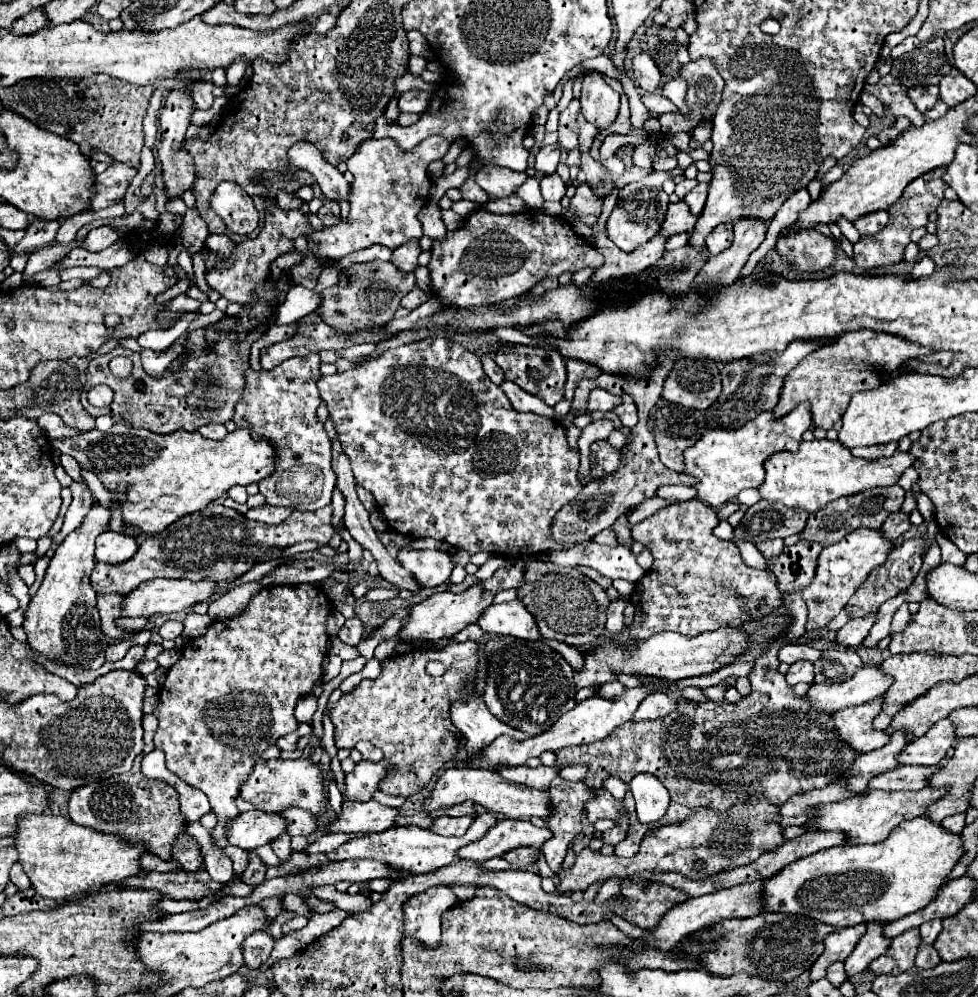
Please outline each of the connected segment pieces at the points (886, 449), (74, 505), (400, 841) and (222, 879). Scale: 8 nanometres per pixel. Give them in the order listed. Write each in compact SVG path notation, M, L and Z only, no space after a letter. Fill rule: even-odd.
M889 443L889 445L873 445L869 449L865 447L857 447L857 449L851 449L851 453L855 457L863 457L863 459L881 459L881 457L889 457L897 451L897 443Z
M73 481L71 483L71 495L73 495L73 501L65 513L65 523L63 523L63 529L53 537L53 541L59 545L67 533L71 533L73 529L77 529L83 521L83 517L89 513L91 505L93 505L93 495L89 491L89 487L83 483L83 481Z
M483 813L479 815L473 825L467 829L465 835L461 837L443 837L433 833L431 829L421 829L421 827L391 827L383 833L369 833L361 839L353 839L345 845L341 845L337 851L327 853L331 861L337 859L355 859L355 857L373 857L373 859L385 859L389 867L399 869L399 871L409 871L411 875L421 875L421 873L433 873L445 865L453 865L453 861L459 861L457 849L463 845L469 845L477 839L481 839L499 819L493 817L493 813Z
M199 821L189 823L187 825L187 833L197 837L201 851L205 855L205 869L207 873L219 881L219 883L227 883L233 877L233 867L231 867L231 859L215 845L215 841L211 839L211 831L205 829Z

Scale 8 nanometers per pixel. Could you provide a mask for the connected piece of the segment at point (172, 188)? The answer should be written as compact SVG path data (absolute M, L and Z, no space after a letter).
M175 89L175 91L169 93L169 97L165 101L165 107L161 109L161 115L159 115L161 143L157 147L157 157L159 157L161 165L163 165L163 185L165 185L167 199L181 197L185 191L193 189L193 183L197 179L193 159L189 157L189 153L183 147L183 143L185 143L185 131L191 125L191 113L193 113L193 109L195 109L193 99L183 89Z

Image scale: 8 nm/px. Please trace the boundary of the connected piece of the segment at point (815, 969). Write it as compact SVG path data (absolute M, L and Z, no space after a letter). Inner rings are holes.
M857 925L853 929L839 929L835 933L831 933L825 939L825 951L821 953L821 957L817 959L817 963L811 967L811 981L819 981L821 977L825 977L827 967L835 961L845 961L845 957L849 957L849 953L853 953L857 941L863 937L865 933L865 925Z

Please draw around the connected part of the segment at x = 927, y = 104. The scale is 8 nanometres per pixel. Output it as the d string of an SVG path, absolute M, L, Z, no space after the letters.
M929 85L929 87L909 87L909 89L907 89L907 95L909 95L909 99L913 101L913 105L915 105L921 113L925 113L925 111L929 111L929 109L935 105L935 101L939 99L939 87L937 87L937 85Z

